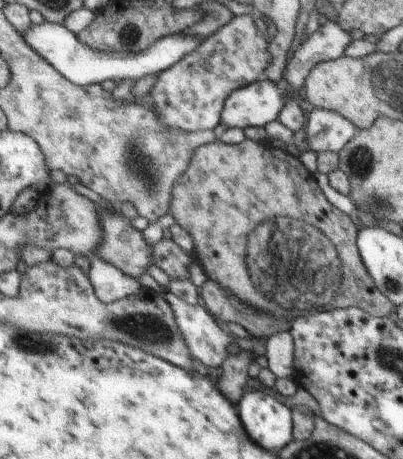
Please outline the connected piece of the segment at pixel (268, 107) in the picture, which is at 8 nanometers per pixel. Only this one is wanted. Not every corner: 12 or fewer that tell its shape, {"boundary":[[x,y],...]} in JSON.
{"boundary":[[259,80],[237,89],[222,110],[228,128],[276,120],[287,92]]}

